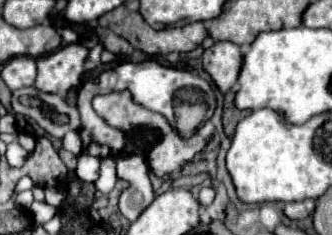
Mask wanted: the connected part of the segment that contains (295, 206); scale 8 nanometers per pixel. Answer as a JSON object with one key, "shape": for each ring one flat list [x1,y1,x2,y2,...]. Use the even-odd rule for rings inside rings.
{"shape":[[305,199,305,201,285,203,285,205,283,205,283,213,285,213,289,219,305,219,313,209,315,209,315,201,313,201,313,199]]}

